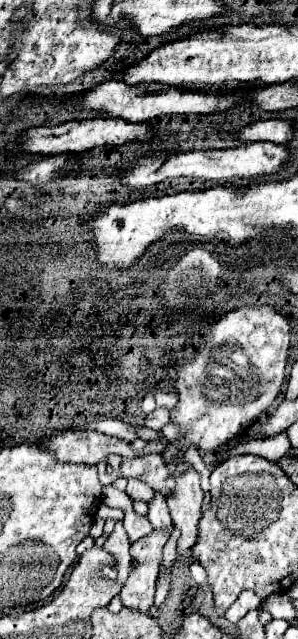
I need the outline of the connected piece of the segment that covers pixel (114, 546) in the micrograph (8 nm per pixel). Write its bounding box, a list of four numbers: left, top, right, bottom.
[104,522,131,585]

